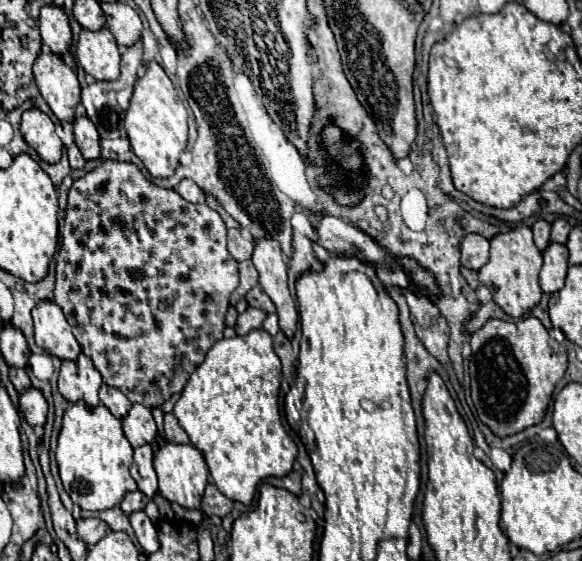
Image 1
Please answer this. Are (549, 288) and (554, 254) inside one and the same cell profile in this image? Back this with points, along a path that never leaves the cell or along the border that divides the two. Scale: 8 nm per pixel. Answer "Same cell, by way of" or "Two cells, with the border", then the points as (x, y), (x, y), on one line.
Same cell, by way of (554, 269)

